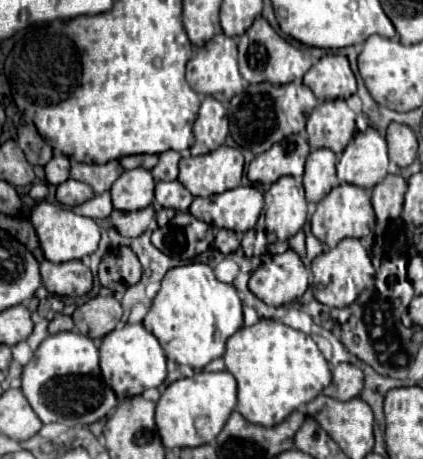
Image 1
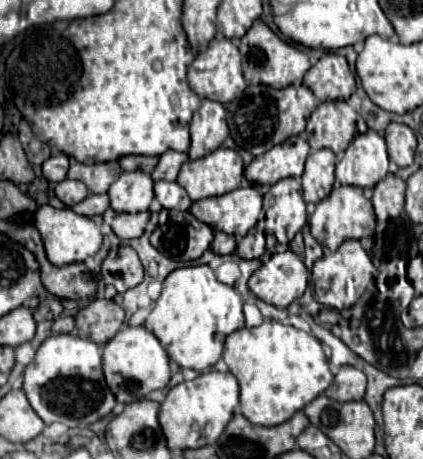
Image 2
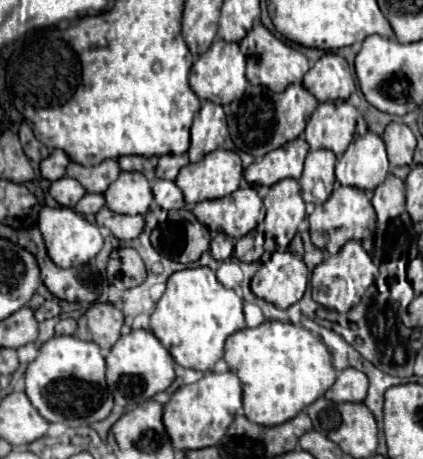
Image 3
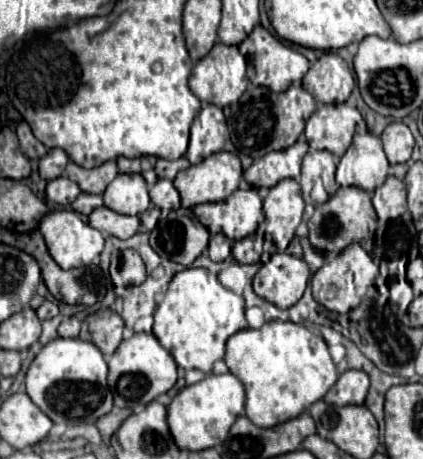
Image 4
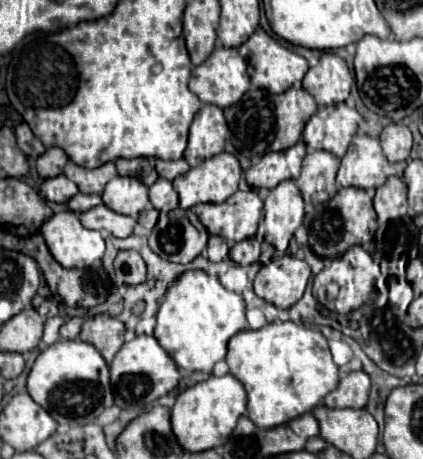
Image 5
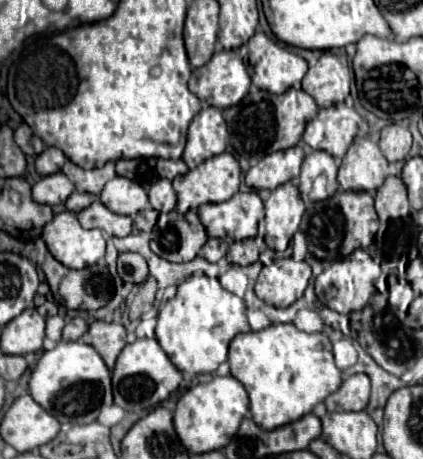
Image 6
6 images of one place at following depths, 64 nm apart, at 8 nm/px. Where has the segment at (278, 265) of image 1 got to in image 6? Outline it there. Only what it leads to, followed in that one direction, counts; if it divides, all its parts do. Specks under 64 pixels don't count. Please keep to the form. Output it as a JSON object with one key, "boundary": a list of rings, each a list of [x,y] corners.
{"boundary":[[[292,258],[274,260],[260,272],[256,280],[256,296],[276,308],[286,308],[304,294],[310,276],[312,270],[304,260],[302,262],[296,262]]]}

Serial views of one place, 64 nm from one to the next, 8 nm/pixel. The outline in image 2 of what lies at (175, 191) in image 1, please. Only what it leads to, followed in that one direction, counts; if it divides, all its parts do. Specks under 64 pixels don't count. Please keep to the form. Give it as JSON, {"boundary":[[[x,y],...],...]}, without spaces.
{"boundary":[[[154,182],[154,194],[166,210],[188,210],[192,204],[186,190],[178,182]]]}

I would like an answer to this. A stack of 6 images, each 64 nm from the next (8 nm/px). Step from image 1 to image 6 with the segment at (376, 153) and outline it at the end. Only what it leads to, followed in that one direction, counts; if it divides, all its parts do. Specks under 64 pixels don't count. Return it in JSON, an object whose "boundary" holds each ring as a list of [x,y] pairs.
{"boundary":[[[356,138],[342,158],[338,182],[344,190],[374,192],[384,184],[388,172],[388,160],[376,142]]]}

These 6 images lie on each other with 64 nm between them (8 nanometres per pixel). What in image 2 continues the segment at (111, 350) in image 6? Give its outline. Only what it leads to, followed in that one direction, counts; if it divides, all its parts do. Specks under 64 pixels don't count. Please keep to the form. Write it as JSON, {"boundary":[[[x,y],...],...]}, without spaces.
{"boundary":[[[94,300],[76,314],[80,338],[96,344],[108,344],[124,322],[124,310],[114,300]]]}

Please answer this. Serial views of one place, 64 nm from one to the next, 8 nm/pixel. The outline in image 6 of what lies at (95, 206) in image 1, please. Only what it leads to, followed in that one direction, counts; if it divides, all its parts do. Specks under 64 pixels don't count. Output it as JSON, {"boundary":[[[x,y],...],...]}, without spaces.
{"boundary":[[[72,192],[66,200],[66,208],[70,212],[80,212],[84,208],[88,208],[96,198],[94,196],[88,196],[88,194],[82,194],[82,192]]]}

